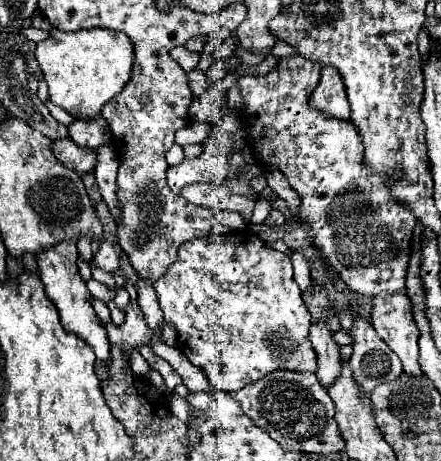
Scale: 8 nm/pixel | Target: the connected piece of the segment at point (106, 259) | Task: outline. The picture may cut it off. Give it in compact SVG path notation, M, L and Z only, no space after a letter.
M101 242L97 254L93 256L93 264L103 268L105 272L115 272L119 268L119 252L111 242Z

